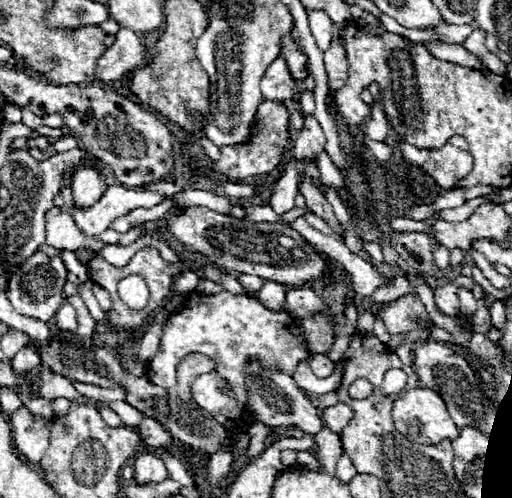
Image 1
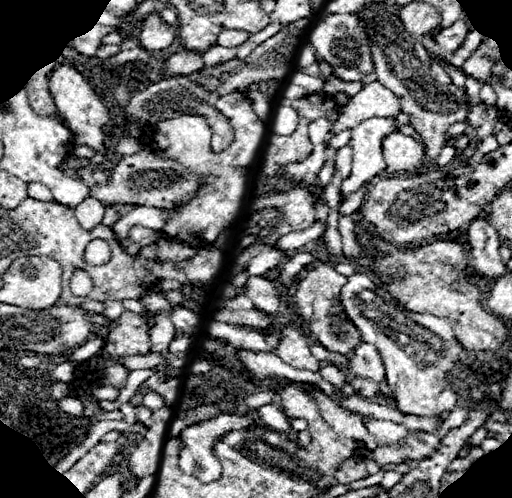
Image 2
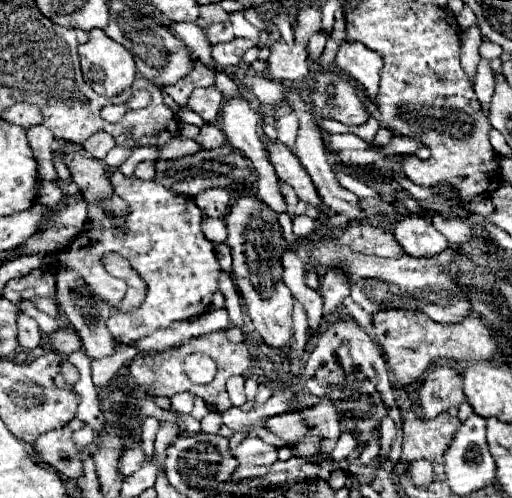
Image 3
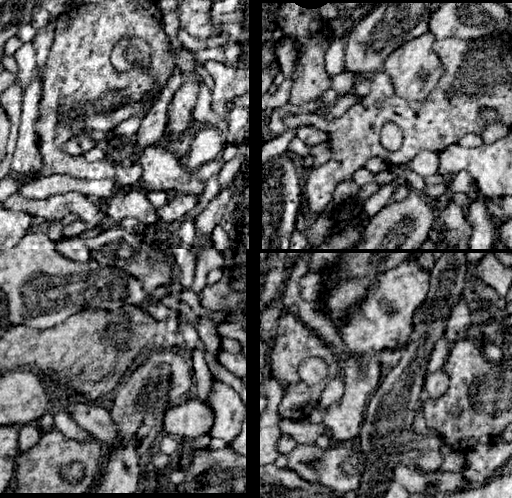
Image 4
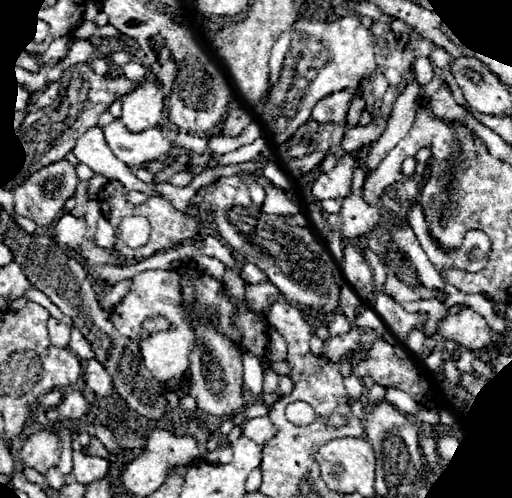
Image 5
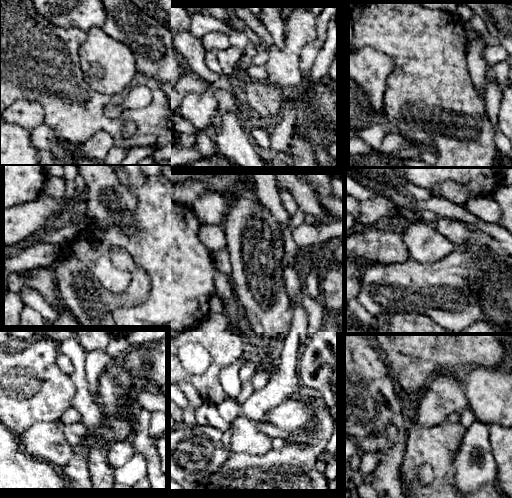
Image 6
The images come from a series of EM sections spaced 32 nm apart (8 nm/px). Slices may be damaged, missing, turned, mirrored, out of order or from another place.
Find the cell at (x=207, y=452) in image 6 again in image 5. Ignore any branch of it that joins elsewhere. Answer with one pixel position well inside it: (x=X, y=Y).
(x=41, y=197)

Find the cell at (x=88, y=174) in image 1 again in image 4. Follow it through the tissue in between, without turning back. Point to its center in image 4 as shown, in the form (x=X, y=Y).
(x=196, y=418)

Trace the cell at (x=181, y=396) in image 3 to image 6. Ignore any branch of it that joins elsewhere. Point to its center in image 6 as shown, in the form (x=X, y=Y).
(x=175, y=395)

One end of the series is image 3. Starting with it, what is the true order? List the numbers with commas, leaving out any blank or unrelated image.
3, 6, 1, 2, 5, 4

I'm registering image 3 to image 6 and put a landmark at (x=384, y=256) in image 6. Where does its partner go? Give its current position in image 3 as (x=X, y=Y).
(x=379, y=253)

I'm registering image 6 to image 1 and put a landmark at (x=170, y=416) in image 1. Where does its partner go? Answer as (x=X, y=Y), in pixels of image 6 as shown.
(x=84, y=309)

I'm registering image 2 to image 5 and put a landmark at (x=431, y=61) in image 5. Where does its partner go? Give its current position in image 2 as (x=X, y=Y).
(x=392, y=465)

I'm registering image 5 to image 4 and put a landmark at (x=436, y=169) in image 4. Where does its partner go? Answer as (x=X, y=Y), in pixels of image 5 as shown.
(x=246, y=436)

